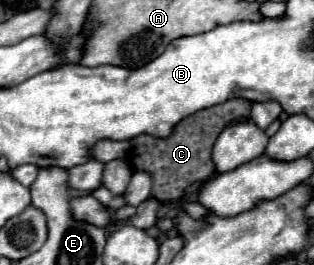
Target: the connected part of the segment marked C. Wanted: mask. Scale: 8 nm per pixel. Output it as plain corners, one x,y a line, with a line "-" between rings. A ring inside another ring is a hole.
231,99
221,105
197,111
185,117
183,121
179,121
167,139
157,139
151,135
135,137
133,149
127,157
133,169
149,171
155,177
155,183
153,183
155,199
159,199
161,203
179,201
183,199
187,187
191,187
195,181
205,183
209,181
209,177
215,175
215,165
211,159
211,149
213,149
215,139
227,125
241,121
243,117
249,119
249,109
251,109
251,103
247,99

